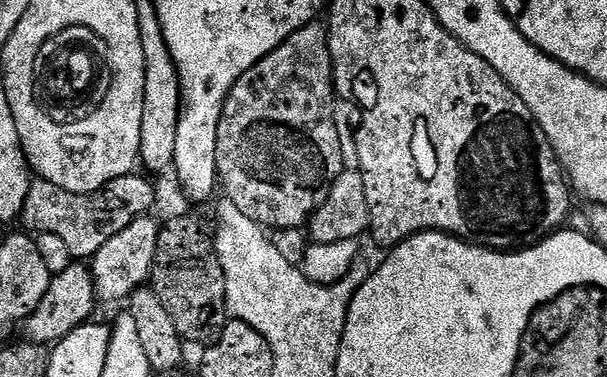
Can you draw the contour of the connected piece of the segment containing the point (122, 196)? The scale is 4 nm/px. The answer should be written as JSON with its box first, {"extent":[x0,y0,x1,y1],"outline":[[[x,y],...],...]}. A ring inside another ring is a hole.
{"extent":[22,173,156,261],"outline":[[[140,173],[118,177],[105,190],[95,191],[93,195],[70,193],[58,189],[58,185],[50,181],[37,178],[28,190],[22,223],[29,227],[25,227],[29,232],[45,231],[53,235],[72,254],[73,260],[88,261],[102,245],[106,245],[106,241],[110,241],[110,237],[122,233],[122,229],[135,219],[145,218],[155,203],[156,191]]]}

